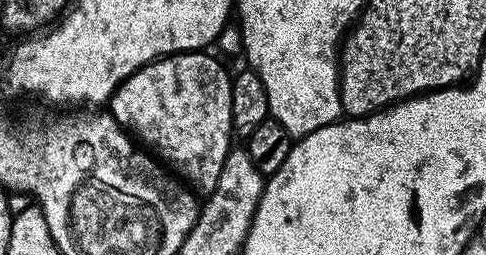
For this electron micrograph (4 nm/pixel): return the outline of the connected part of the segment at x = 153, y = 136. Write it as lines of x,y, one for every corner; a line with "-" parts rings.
181,51
177,55
154,59
120,83
109,100
109,114
117,120
120,127
134,136
144,148
154,152
188,188
196,192
203,191
202,193
209,193
215,188
217,177
221,177
221,169
225,165
227,152
233,147
230,107
232,76
229,73
227,75
226,69
207,54
211,53

